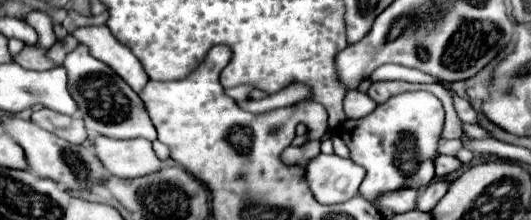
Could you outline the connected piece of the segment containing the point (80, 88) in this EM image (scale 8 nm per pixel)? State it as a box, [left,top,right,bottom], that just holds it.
[62,44,156,142]

